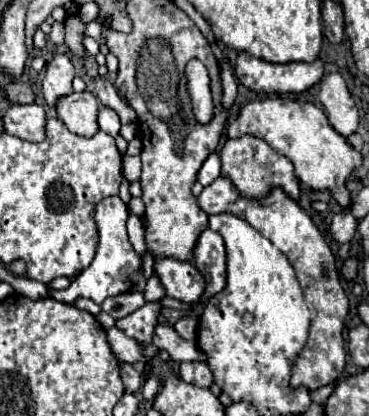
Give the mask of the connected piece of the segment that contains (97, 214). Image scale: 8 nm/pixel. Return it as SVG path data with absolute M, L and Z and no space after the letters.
M109 196L95 206L93 220L97 226L97 236L99 236L95 258L79 276L73 278L67 290L49 290L51 298L65 304L75 304L77 298L89 298L95 304L103 304L103 300L109 296L145 288L145 278L141 274L141 258L135 254L133 246L127 240L127 230L125 230L127 214L129 214L127 206L121 202L119 196Z

